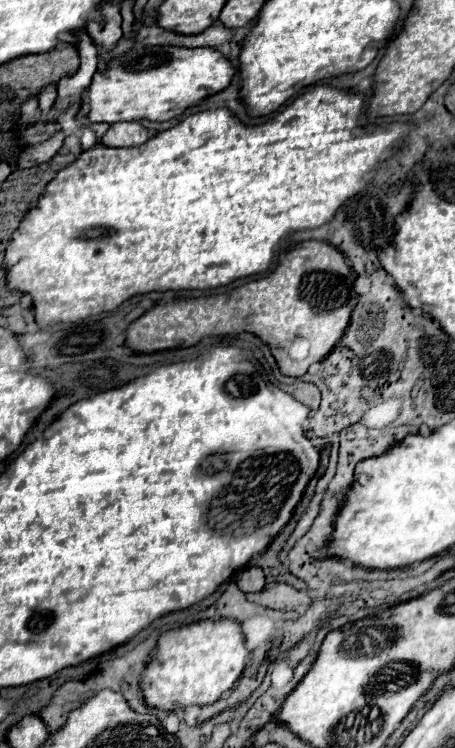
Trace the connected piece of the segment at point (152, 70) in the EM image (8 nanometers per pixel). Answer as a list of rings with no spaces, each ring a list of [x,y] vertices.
[[[134,46],[122,56],[106,62],[104,70],[96,70],[92,84],[86,90],[86,116],[90,122],[116,124],[124,120],[164,122],[182,114],[188,106],[224,90],[234,76],[228,58],[212,48],[176,48],[176,46]]]

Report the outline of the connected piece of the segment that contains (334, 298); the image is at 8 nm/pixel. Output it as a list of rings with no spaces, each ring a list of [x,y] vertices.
[[[308,240],[298,244],[296,248],[290,248],[288,252],[280,254],[278,266],[258,278],[252,280],[240,288],[234,288],[228,292],[224,304],[218,308],[218,294],[216,296],[202,296],[202,298],[190,298],[190,300],[174,300],[168,304],[156,304],[150,310],[146,310],[140,318],[136,318],[126,328],[126,346],[140,354],[150,354],[158,350],[170,350],[170,348],[188,348],[200,342],[204,336],[218,336],[218,334],[240,334],[250,332],[258,336],[266,346],[270,346],[272,356],[276,358],[276,364],[284,376],[304,376],[306,370],[314,364],[324,360],[328,352],[334,348],[336,340],[344,334],[344,328],[350,322],[352,312],[352,296],[354,290],[354,272],[350,274],[350,266],[346,264],[340,250],[326,242]]]

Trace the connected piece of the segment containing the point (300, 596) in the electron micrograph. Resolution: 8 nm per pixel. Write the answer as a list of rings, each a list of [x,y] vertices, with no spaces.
[[[270,582],[264,586],[262,592],[248,594],[246,596],[250,602],[256,602],[266,608],[276,608],[276,610],[294,610],[294,612],[304,612],[310,606],[310,598],[306,592],[300,592],[288,584],[280,582]]]

